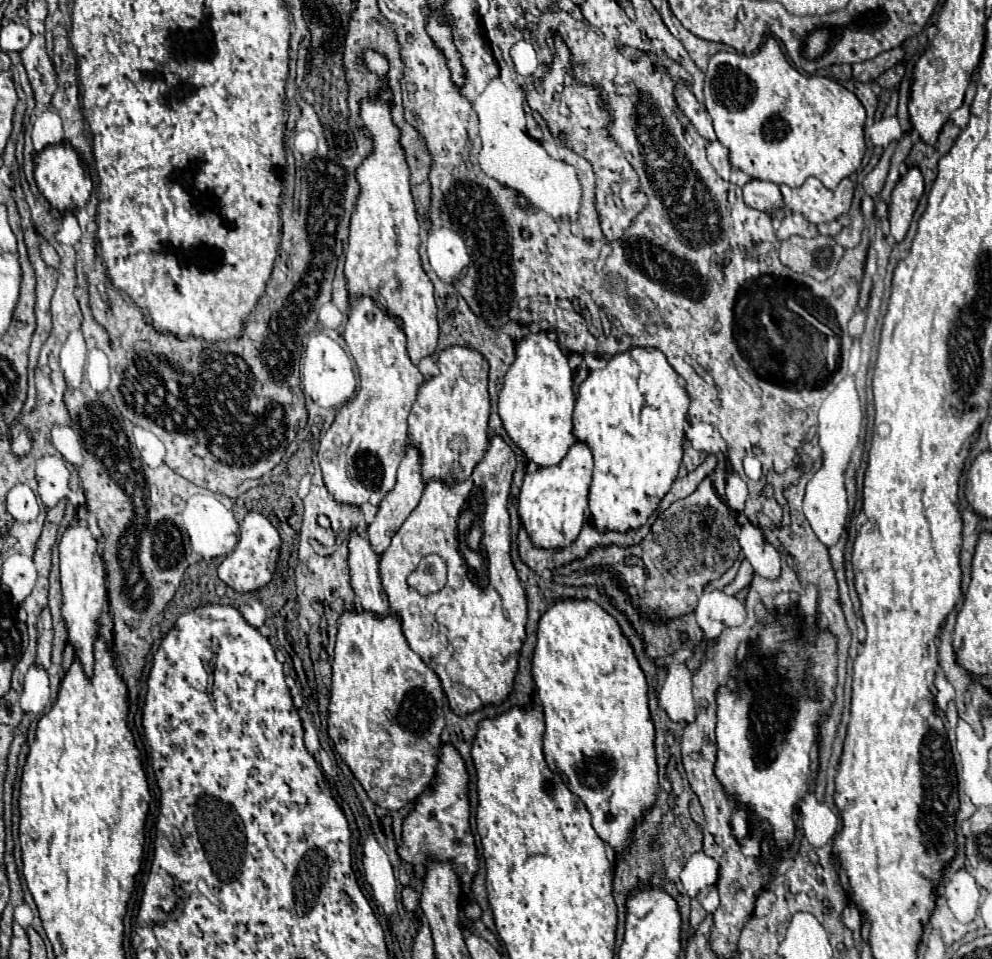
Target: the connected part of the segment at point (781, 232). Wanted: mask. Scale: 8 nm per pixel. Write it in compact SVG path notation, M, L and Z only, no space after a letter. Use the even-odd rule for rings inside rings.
M789 213L781 227L777 229L777 237L779 239L787 239L791 235L801 235L801 237L811 237L809 235L809 221L801 215L801 213Z

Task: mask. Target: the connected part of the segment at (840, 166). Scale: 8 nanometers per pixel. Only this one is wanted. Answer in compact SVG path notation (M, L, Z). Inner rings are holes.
M767 37L751 57L735 51L711 57L705 77L705 109L713 119L719 141L729 149L729 161L755 179L801 187L807 177L817 177L825 187L835 189L841 179L857 171L865 155L865 109L861 101L833 79L801 75L789 65L773 37Z

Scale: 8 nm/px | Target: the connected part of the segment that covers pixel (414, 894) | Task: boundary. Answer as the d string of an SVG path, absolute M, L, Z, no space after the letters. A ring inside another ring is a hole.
M403 887L403 891L401 891L401 903L403 903L403 907L407 911L419 913L419 909L421 909L421 893L417 889L413 889L413 887Z

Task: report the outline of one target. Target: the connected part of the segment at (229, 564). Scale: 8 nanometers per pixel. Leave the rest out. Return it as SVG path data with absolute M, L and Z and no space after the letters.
M247 513L247 517L241 523L241 535L237 547L219 565L219 579L237 593L251 593L265 587L271 581L273 571L277 567L279 545L281 545L279 533L269 523L269 519L259 513Z

